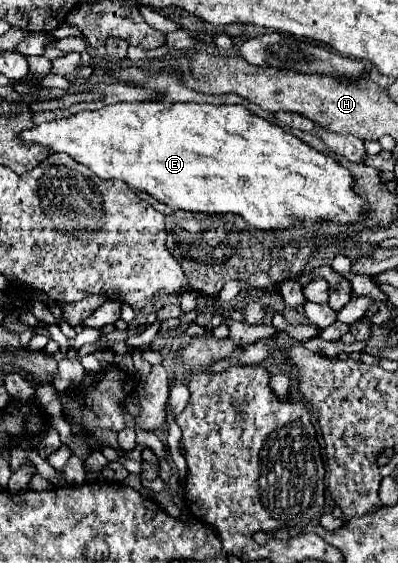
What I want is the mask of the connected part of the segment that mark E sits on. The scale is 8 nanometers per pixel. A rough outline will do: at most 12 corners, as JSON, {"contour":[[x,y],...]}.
{"contour":[[243,105],[19,133],[171,209],[357,221],[351,173]]}

